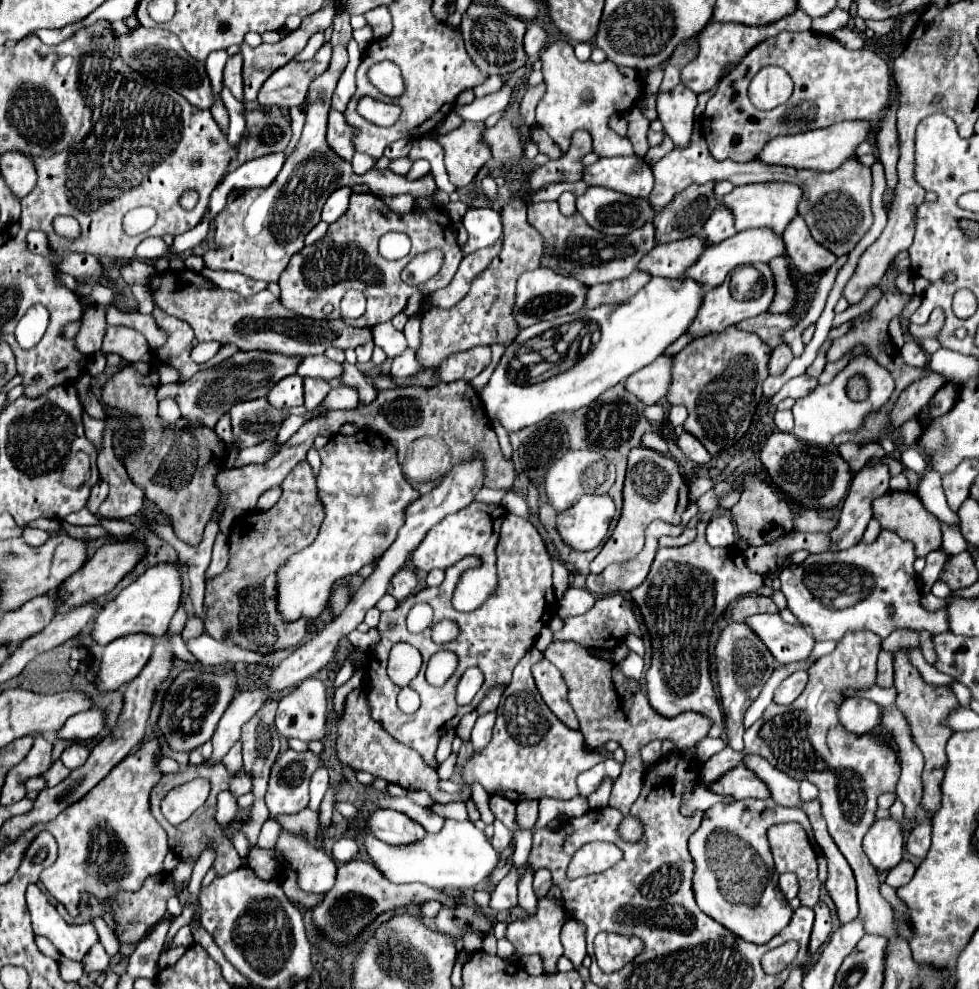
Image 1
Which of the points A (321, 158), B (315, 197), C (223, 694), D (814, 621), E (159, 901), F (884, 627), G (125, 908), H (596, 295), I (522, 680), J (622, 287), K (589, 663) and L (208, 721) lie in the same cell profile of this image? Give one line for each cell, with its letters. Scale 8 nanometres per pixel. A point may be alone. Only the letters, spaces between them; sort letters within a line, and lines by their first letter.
A B
C L
D F
E G
H J
I
K

